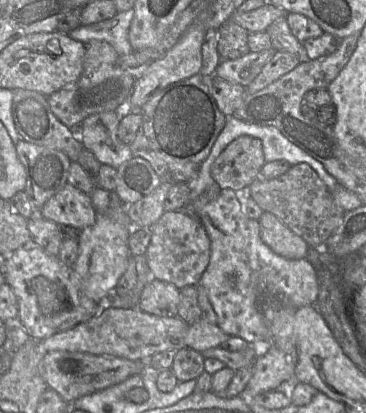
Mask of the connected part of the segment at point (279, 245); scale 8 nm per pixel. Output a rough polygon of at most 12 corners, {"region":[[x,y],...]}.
{"region":[[263,212],[262,241],[287,259],[306,258],[309,245],[280,219]]}

